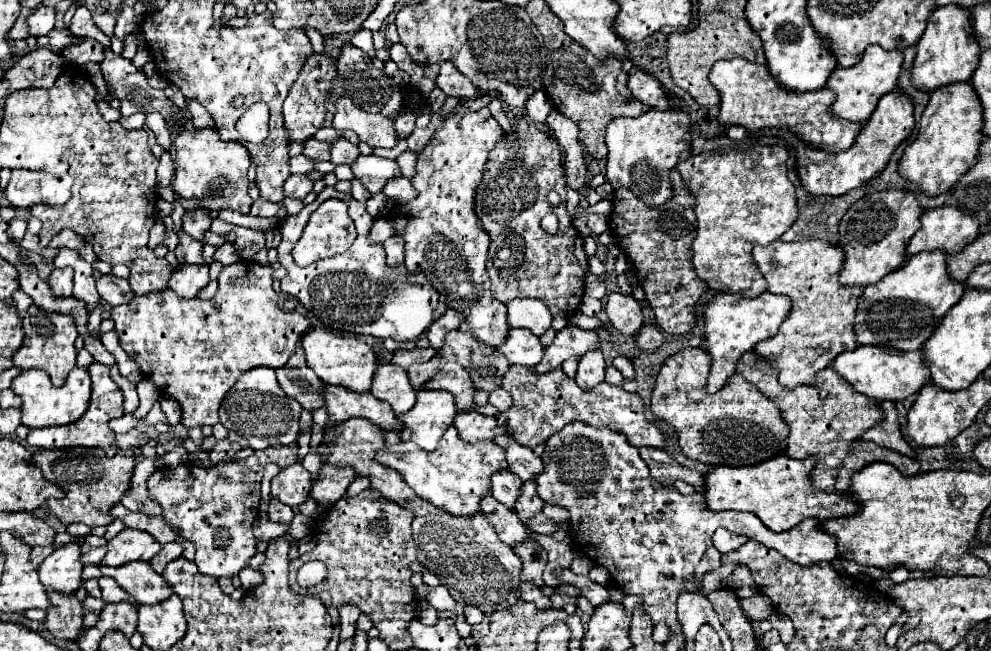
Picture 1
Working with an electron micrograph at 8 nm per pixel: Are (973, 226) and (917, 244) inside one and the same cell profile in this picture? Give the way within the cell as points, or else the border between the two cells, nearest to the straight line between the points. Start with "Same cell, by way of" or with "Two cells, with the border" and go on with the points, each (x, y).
Same cell, by way of (956, 233)

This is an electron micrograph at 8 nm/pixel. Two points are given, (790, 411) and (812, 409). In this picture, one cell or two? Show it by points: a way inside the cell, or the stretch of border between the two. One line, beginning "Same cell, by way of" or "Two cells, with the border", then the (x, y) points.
Same cell, by way of (799, 404)

